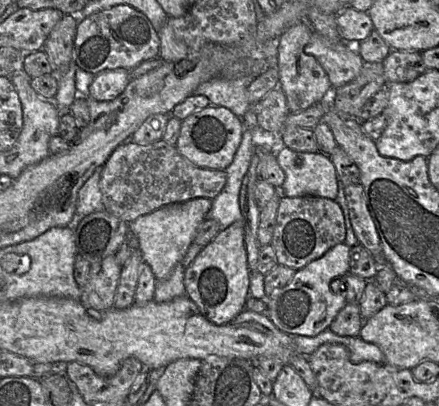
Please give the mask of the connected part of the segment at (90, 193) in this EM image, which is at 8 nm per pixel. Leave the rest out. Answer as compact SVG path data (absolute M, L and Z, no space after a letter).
M98 167L80 188L78 192L76 210L72 221L67 227L75 230L84 217L91 213L105 210L99 188L101 171L102 167Z

